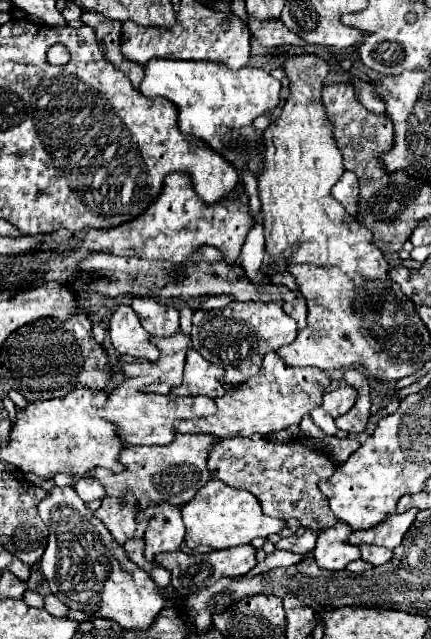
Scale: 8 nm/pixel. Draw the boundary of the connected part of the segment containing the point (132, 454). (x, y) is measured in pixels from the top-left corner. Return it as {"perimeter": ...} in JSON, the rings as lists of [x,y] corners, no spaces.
{"perimeter":[[[176,434],[174,440],[166,446],[126,446],[118,456],[118,462],[124,466],[124,472],[114,474],[104,468],[94,468],[94,472],[86,472],[84,478],[96,478],[104,486],[106,496],[116,498],[116,496],[124,496],[126,490],[134,492],[138,500],[138,510],[144,510],[148,504],[156,500],[164,500],[172,506],[180,506],[180,504],[186,504],[208,482],[206,460],[208,460],[208,452],[212,444],[214,444],[214,436],[208,436],[208,434]]]}

